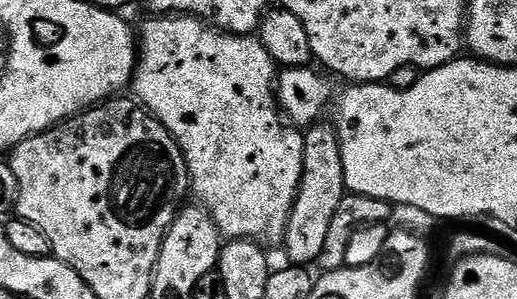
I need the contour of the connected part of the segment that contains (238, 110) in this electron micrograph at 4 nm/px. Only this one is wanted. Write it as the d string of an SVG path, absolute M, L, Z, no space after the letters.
M153 16L139 26L139 57L137 69L133 72L131 94L140 105L144 106L153 117L158 118L168 128L169 133L177 139L177 147L185 157L189 169L189 181L192 193L197 193L196 201L205 207L206 212L215 220L218 232L226 239L248 238L251 242L266 244L265 242L280 243L285 237L285 229L289 223L289 213L297 195L303 172L303 144L304 133L296 125L290 124L283 117L279 109L275 83L279 77L279 67L273 57L263 48L263 44L256 37L243 34L226 34L192 16Z

